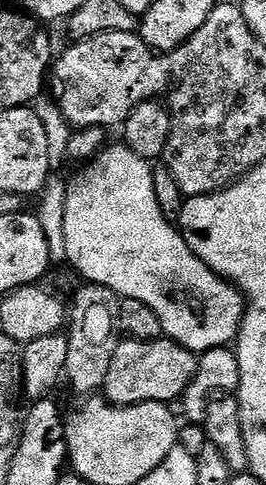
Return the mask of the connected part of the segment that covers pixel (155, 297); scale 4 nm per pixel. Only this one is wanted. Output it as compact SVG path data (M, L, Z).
M109 146L98 152L82 168L85 169L74 180L70 179L67 184L67 210L63 214L63 222L65 223L65 233L67 234L68 267L77 268L78 274L83 278L82 281L98 284L99 286L107 286L112 292L116 292L122 298L135 298L139 302L147 302L147 306L151 306L151 310L155 310L155 314L159 314L159 322L163 322L165 336L177 344L183 345L185 348L190 348L192 352L204 354L204 352L211 351L212 348L221 348L224 344L232 345L236 341L237 331L241 329L241 320L245 317L247 307L245 297L228 280L224 280L222 276L216 276L192 252L187 246L187 242L182 238L180 231L175 227L174 221L170 217L165 216L163 210L159 210L159 202L155 198L155 182L153 181L153 168L150 161L139 158L139 154L135 154L124 146L118 146L118 148Z

